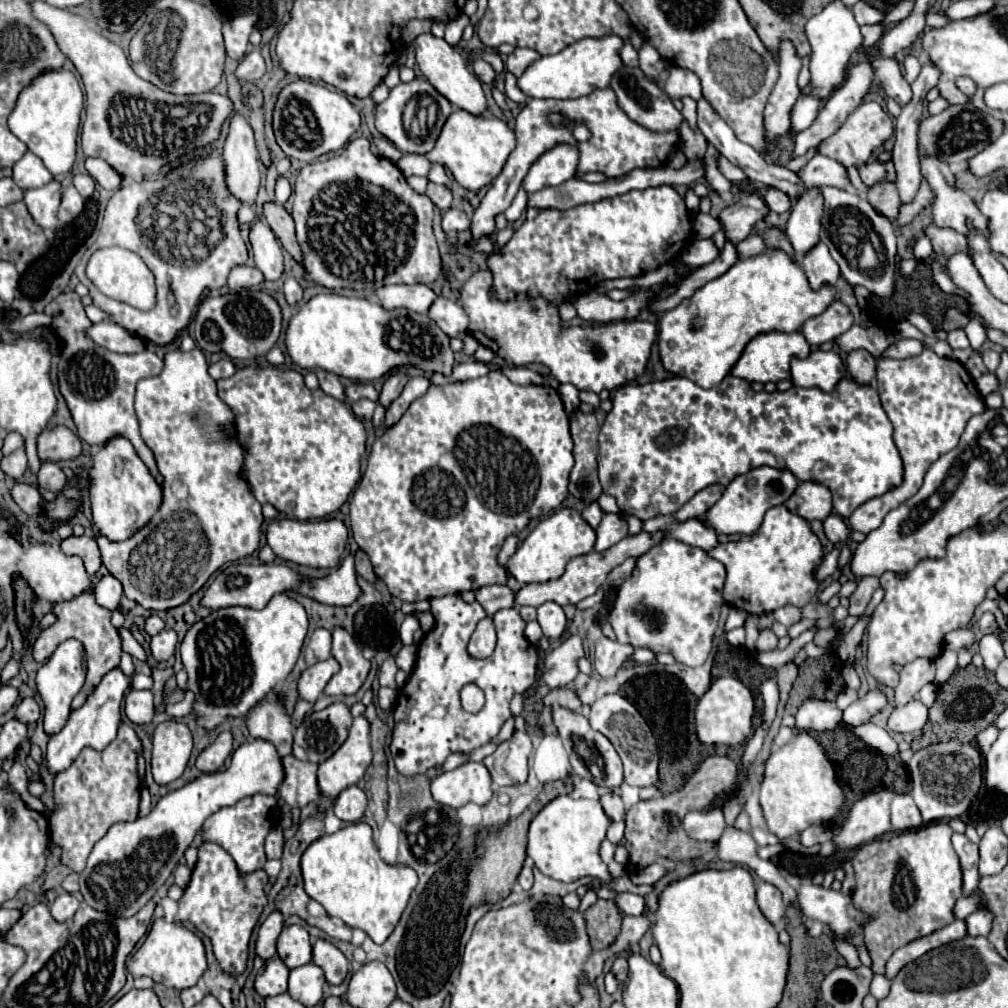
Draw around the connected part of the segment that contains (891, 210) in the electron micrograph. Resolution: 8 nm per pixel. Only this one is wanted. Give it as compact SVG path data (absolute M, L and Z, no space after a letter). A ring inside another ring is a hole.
M874 184L868 192L868 200L874 208L878 208L884 216L896 218L900 202L894 202L894 184Z

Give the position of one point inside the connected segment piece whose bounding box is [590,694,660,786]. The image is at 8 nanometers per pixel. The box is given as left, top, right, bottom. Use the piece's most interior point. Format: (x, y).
(614, 716)

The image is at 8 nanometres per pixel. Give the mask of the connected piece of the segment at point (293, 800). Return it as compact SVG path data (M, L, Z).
M284 756L282 758L286 778L278 788L278 796L288 806L304 808L308 802L314 802L320 798L318 782L316 782L316 770L318 766L312 762L302 762L298 758Z

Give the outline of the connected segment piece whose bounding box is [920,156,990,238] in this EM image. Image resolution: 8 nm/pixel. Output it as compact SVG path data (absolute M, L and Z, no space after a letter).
M920 156L920 170L922 170L922 178L928 182L930 190L934 192L934 202L930 206L932 222L936 222L936 226L940 228L952 228L964 236L968 236L968 230L980 230L980 234L988 238L990 234L988 218L984 218L984 214L980 214L980 208L974 204L974 200L966 192L962 192L962 188L958 188L956 176L952 174L950 166L946 162L940 162L940 158Z

